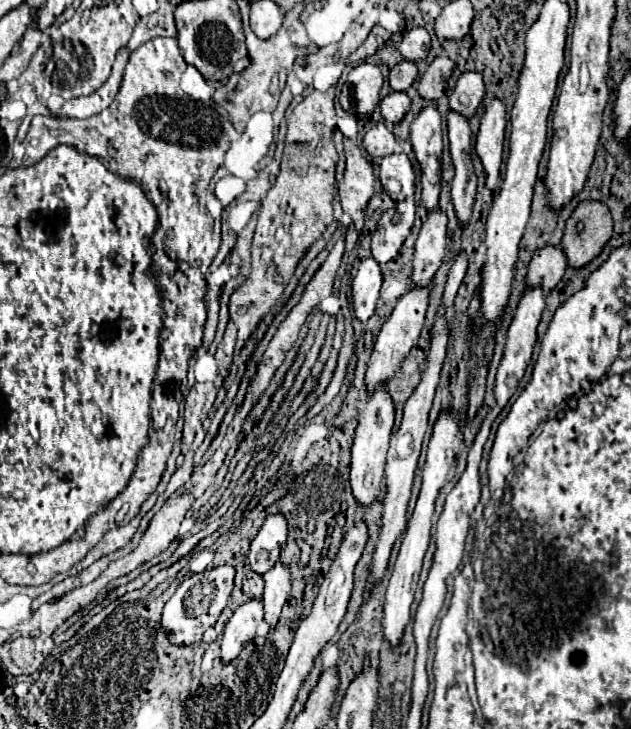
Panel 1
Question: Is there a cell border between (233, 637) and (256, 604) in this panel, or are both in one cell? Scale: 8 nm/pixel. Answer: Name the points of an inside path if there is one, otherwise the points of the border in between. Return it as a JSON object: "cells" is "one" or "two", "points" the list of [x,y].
{"cells":"one","points":[[239,620]]}

